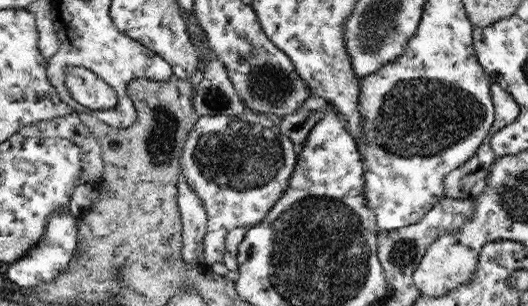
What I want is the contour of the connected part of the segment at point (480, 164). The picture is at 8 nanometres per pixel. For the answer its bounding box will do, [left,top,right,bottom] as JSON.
[445,139,499,199]

